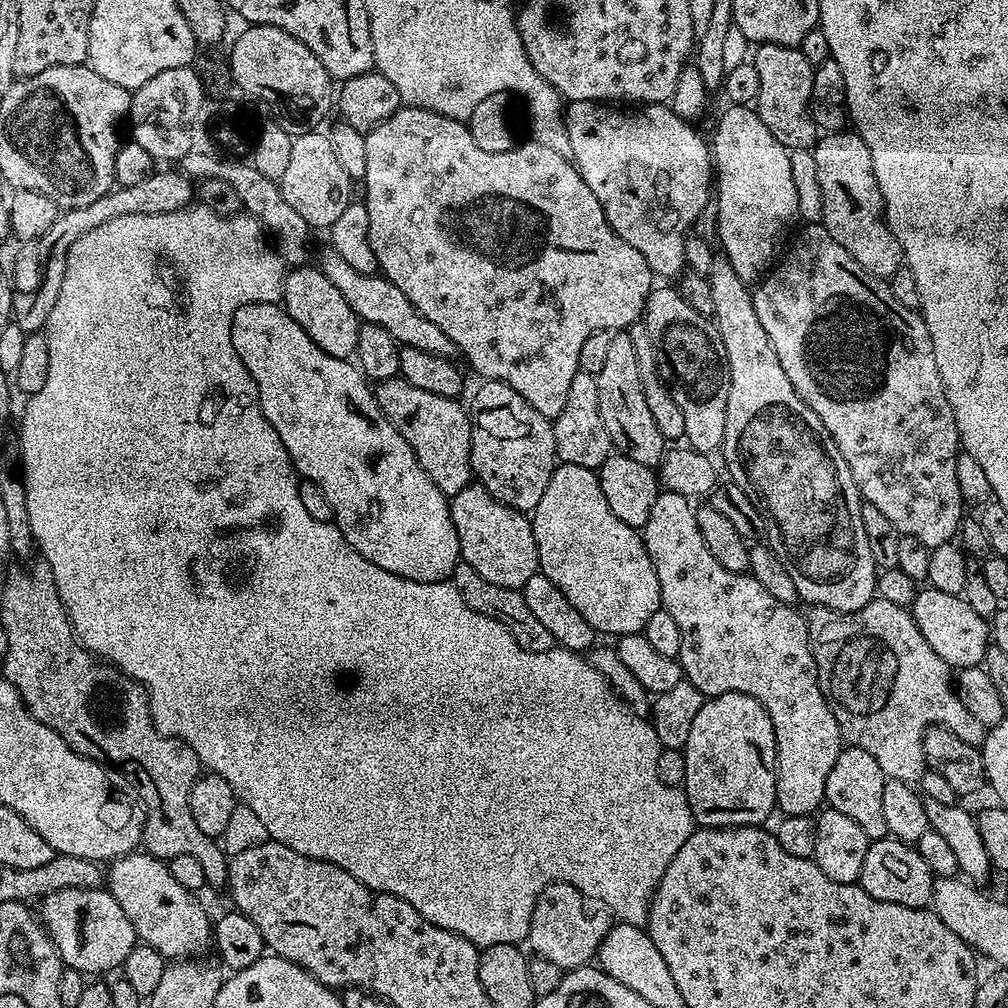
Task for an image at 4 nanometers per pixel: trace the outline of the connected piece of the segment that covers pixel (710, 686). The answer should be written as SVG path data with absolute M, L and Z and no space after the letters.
M661 490L650 518L642 529L644 545L658 574L660 602L682 630L682 650L678 657L681 673L705 698L727 692L750 694L770 714L776 739L776 806L784 816L812 816L825 803L824 791L830 769L842 750L840 724L833 706L820 689L815 659L812 657L808 622L791 604L778 602L748 572L726 570L718 558L706 550L702 530L698 530L696 508L689 497Z

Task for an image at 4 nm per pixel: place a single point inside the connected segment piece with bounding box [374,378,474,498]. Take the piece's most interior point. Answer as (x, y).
(439, 429)

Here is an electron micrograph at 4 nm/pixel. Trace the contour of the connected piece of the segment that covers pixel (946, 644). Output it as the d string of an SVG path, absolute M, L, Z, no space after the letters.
M924 586L917 591L910 611L918 630L922 630L922 638L930 642L934 654L938 654L949 668L974 668L983 661L990 646L990 624L985 617L974 612L963 595L946 594L937 588Z

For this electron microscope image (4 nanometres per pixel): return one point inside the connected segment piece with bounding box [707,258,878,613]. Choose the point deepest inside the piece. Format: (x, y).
(779, 454)

